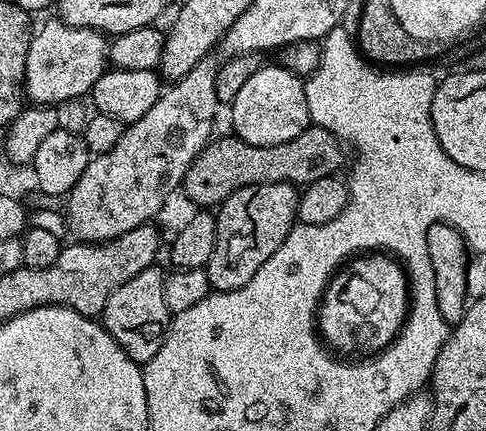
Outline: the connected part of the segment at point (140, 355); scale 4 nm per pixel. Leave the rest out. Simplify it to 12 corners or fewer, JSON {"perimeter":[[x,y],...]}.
{"perimeter":[[150,267],[107,299],[99,321],[138,363],[163,347],[165,273]]}

